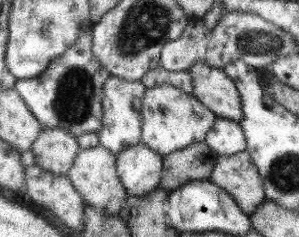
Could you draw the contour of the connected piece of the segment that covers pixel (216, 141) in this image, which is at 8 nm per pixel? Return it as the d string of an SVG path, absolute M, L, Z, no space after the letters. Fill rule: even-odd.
M217 117L204 142L218 157L246 152L243 128L236 121Z

